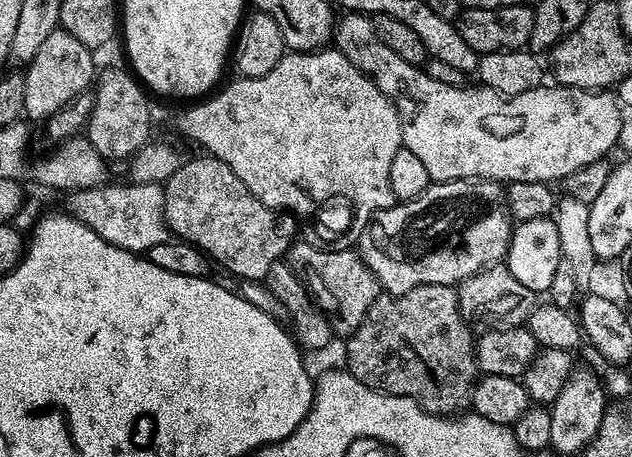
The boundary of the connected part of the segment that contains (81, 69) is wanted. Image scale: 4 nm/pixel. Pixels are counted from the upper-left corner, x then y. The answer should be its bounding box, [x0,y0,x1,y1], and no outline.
[24,27,97,123]

